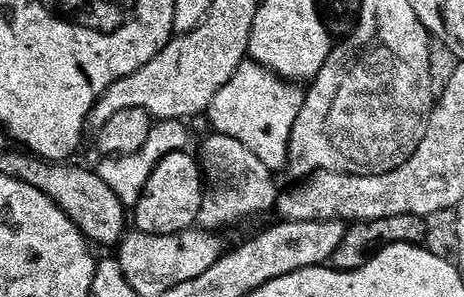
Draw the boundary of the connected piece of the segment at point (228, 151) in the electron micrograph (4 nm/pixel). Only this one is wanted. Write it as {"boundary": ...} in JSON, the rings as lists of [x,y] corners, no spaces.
{"boundary":[[[211,132],[209,136],[210,138],[203,143],[202,150],[197,150],[196,153],[196,160],[198,168],[202,171],[204,186],[197,224],[207,231],[219,231],[218,229],[226,229],[229,225],[244,220],[245,217],[256,216],[270,200],[270,204],[275,200],[275,174],[268,167],[264,167],[264,163],[260,163],[260,159],[256,159],[256,155],[252,155],[252,151],[248,151],[248,147],[244,147],[244,143],[240,143],[228,135],[220,135],[216,132]]]}

